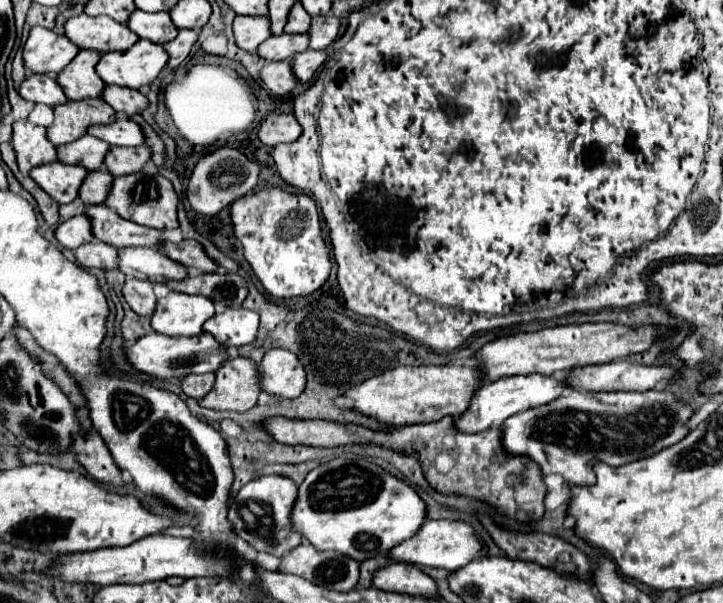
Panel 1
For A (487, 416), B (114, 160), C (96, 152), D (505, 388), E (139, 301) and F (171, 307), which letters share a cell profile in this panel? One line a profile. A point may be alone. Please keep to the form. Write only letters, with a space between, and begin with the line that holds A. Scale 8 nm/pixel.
A D
B
C
E
F

